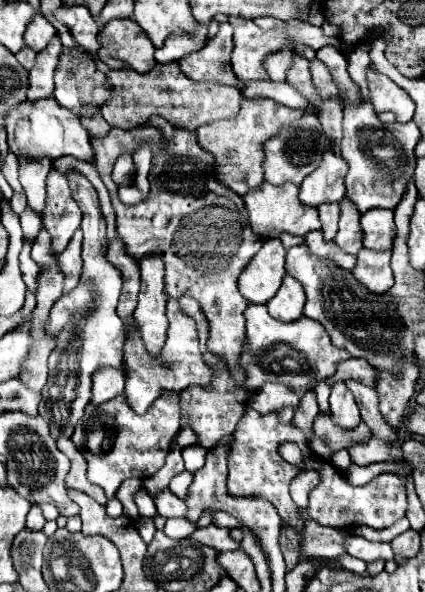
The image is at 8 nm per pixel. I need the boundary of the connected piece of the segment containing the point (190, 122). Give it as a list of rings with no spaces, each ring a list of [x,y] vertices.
[[[93,58],[99,72],[109,78],[111,84],[111,98],[101,104],[99,112],[107,120],[109,126],[117,126],[121,130],[133,130],[147,122],[149,116],[157,114],[171,122],[175,128],[185,128],[195,132],[201,124],[209,124],[213,120],[227,120],[237,116],[241,108],[241,92],[237,94],[235,86],[221,86],[221,84],[201,84],[189,80],[177,62],[169,64],[155,64],[153,70],[139,74],[129,68],[125,70],[111,70],[99,58]]]

